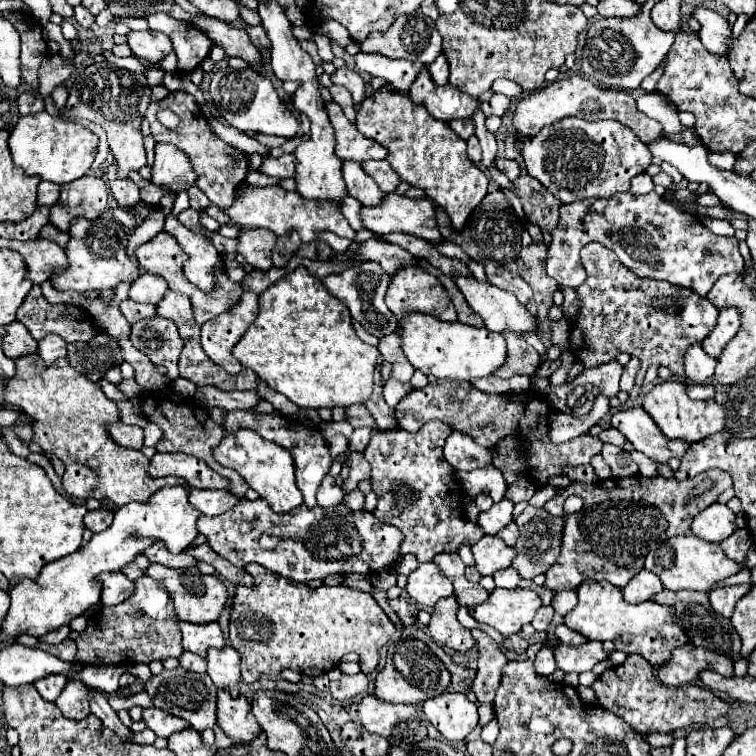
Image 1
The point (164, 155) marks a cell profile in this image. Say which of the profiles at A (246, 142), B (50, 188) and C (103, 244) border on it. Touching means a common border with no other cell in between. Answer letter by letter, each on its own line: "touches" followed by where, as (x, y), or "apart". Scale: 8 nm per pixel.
A: apart
B: apart
C: apart

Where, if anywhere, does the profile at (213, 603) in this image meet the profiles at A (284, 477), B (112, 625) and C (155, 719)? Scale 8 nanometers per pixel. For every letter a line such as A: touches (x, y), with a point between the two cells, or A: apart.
A: apart
B: touches (167, 591)
C: apart

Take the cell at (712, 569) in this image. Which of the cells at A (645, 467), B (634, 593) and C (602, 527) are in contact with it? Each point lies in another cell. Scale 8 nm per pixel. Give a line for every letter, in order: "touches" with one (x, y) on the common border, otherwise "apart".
A: apart
B: touches (655, 575)
C: touches (661, 542)

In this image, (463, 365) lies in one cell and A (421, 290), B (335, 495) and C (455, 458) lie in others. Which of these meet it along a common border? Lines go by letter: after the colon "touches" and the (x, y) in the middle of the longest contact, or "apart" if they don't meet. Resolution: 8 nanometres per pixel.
A: touches (427, 313)
B: apart
C: apart

